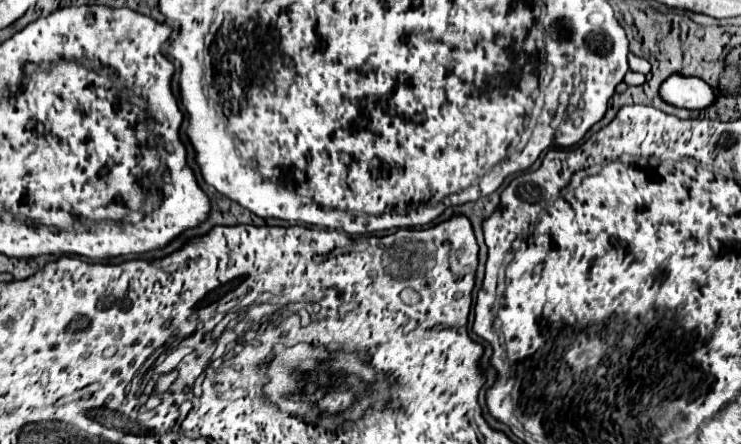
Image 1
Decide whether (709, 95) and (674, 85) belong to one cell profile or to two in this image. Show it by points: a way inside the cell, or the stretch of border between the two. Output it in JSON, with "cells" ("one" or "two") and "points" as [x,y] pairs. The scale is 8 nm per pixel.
{"cells":"one","points":[[691,94]]}

